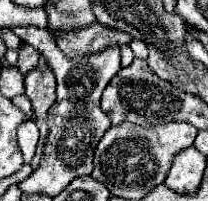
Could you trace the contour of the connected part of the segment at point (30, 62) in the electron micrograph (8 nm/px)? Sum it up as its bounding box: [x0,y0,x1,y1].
[16,44,39,74]

